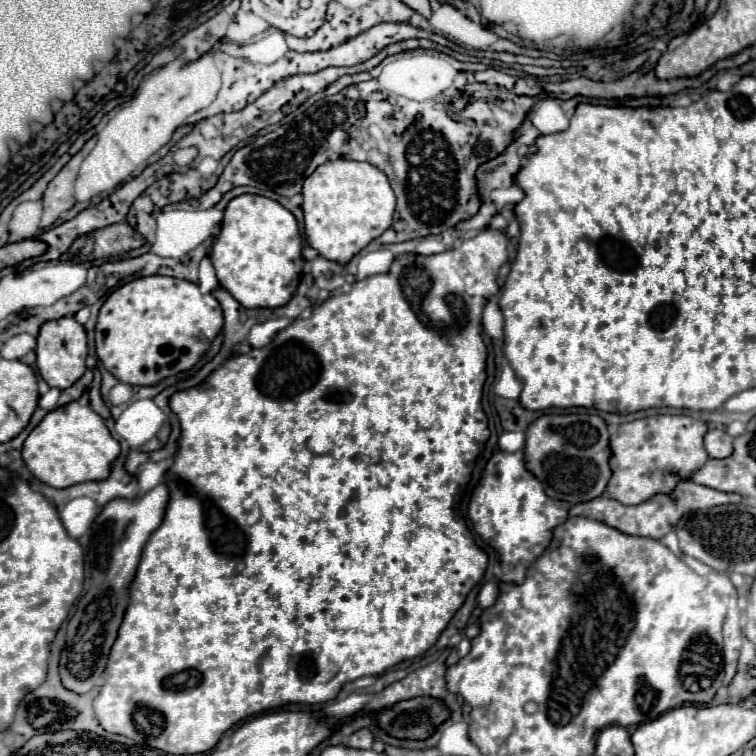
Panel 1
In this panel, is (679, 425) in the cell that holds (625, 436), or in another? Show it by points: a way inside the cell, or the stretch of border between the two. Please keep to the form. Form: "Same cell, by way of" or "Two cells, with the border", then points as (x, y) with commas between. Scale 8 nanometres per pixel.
Same cell, by way of (652, 429)

